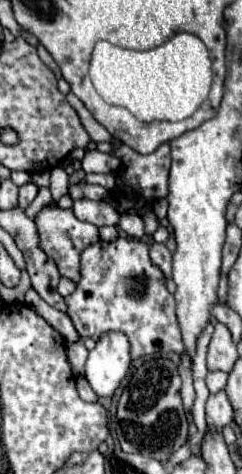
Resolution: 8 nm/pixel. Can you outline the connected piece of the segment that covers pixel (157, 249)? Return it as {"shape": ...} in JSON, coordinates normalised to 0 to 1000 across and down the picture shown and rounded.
{"shape":[[[632,513],[616,525],[616,538],[624,538],[624,551],[674,572],[682,589],[707,589],[707,534],[698,534],[698,525],[682,517]]]}

